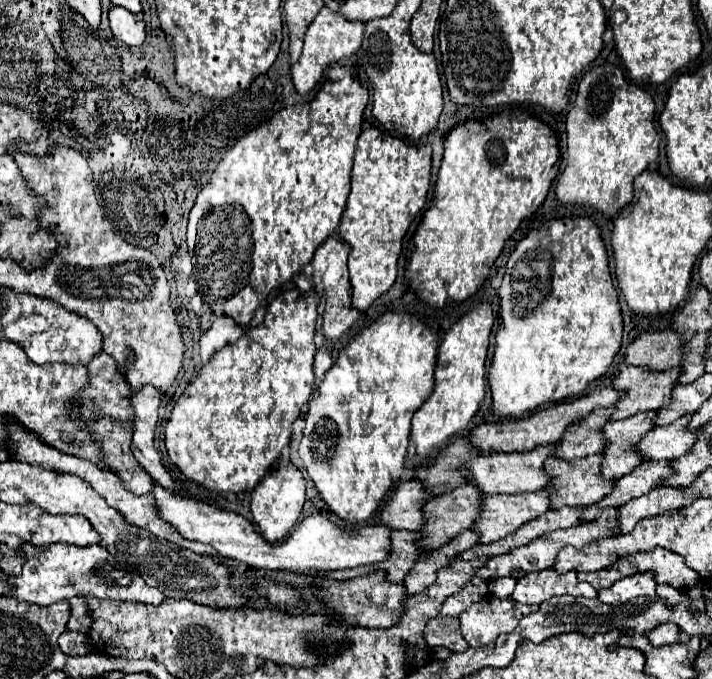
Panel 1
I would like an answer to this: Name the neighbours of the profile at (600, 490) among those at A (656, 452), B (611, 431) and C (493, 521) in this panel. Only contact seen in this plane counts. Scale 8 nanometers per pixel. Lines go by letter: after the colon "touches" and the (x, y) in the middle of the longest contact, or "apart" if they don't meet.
A: apart
B: touches (600, 469)
C: touches (550, 497)

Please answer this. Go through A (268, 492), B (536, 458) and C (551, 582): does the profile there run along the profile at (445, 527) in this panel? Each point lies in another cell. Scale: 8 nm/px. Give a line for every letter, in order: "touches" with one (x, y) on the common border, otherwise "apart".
A: apart
B: touches (477, 487)
C: apart

